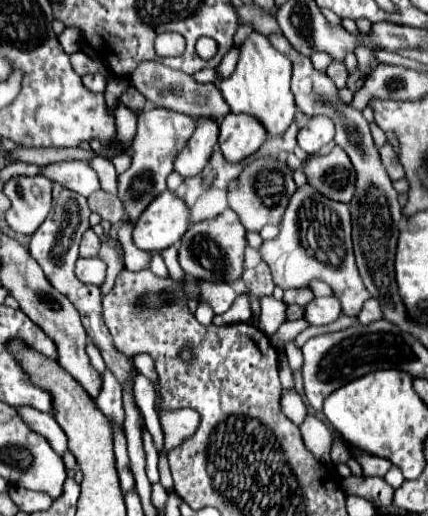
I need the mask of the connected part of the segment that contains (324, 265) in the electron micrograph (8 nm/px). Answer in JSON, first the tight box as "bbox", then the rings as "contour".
{"bbox":[259,184,371,316],"contour":[[[305,184],[291,198],[281,218],[279,236],[265,240],[259,248],[261,258],[269,264],[273,282],[283,290],[305,288],[313,278],[323,280],[331,286],[343,306],[343,314],[357,316],[363,302],[371,298],[361,282],[355,266],[351,246],[351,216],[349,206],[325,198],[319,190]]]}

